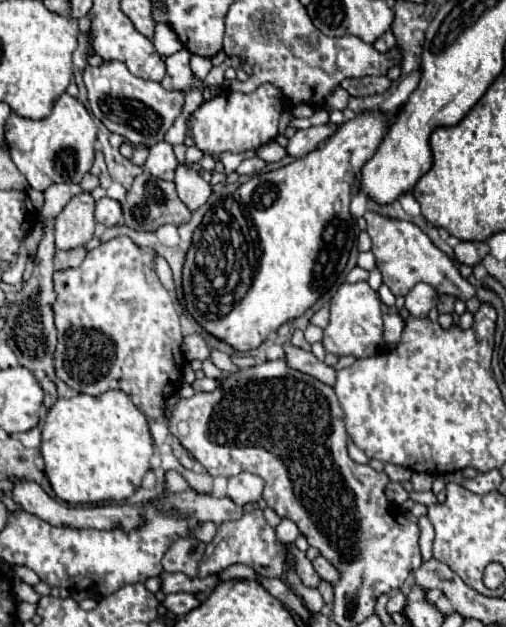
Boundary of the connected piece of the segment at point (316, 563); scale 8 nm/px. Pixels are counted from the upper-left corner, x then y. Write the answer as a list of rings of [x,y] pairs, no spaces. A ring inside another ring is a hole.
[[[317,556],[317,558],[313,560],[313,568],[317,570],[317,574],[319,574],[323,580],[327,580],[327,582],[331,582],[331,584],[335,584],[335,582],[339,580],[339,570],[337,570],[329,560],[325,560],[323,556]]]

